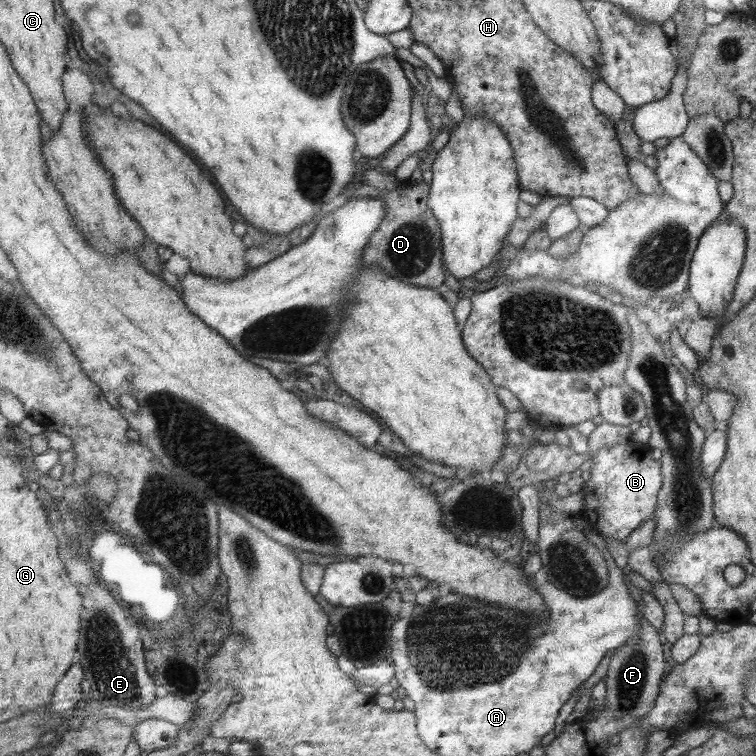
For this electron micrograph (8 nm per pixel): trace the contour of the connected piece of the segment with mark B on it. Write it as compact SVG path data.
M629 440L619 445L603 445L591 454L585 453L587 459L591 460L590 476L581 489L583 508L578 515L589 522L604 541L624 543L629 533L656 512L662 480L659 461L649 458L649 449L647 444L645 452L644 444Z

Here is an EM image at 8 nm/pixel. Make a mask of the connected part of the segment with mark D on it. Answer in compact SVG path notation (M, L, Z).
M399 181L397 190L375 189L370 185L359 185L352 198L380 201L385 210L385 218L377 225L376 232L369 237L363 252L364 266L377 266L390 278L415 286L435 289L443 282L441 263L440 226L427 206L429 185L417 185L415 181Z

